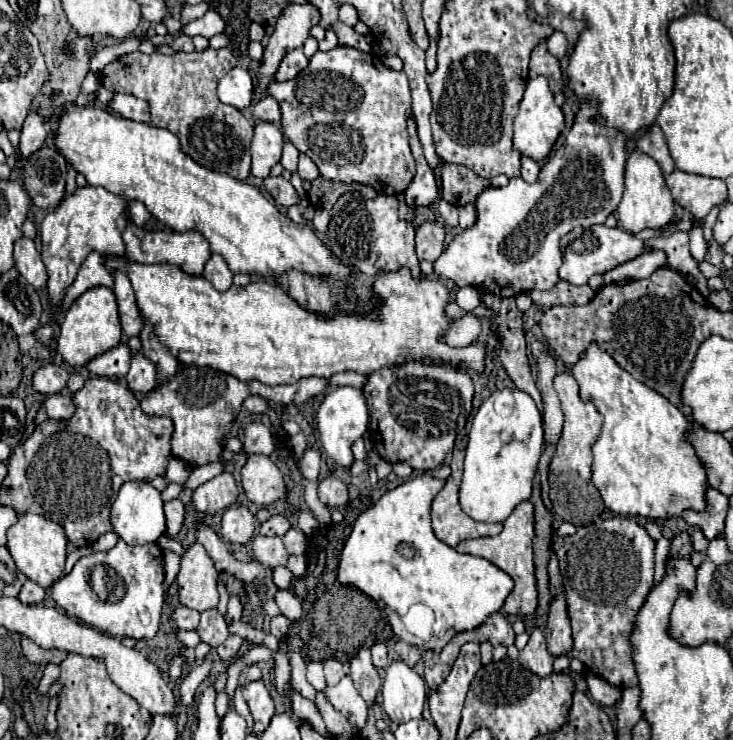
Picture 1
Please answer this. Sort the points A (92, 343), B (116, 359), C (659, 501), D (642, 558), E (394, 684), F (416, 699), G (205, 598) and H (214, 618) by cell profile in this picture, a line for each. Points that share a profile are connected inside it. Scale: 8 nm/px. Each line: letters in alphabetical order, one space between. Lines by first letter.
A
B
C
D
E F
G
H

